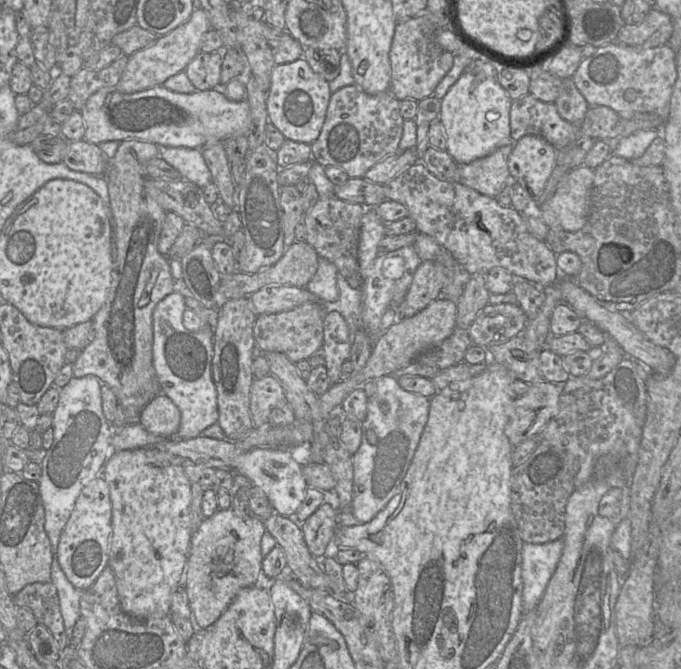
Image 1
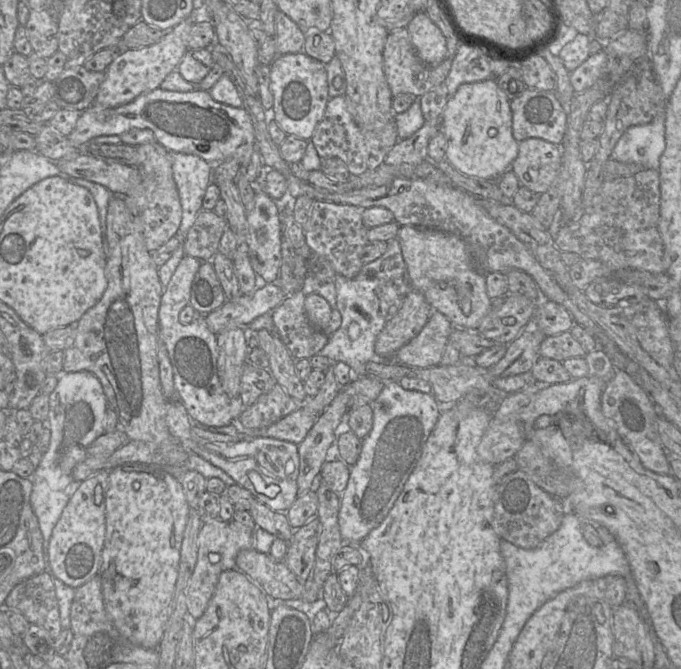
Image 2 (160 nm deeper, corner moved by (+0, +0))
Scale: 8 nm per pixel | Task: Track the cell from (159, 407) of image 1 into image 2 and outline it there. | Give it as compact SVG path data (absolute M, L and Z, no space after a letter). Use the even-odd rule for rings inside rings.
M182 401L167 403L166 423L171 435L176 437L187 451L221 468L237 484L249 490L257 500L273 511L288 511L296 501L300 469L298 445L270 437L243 439L236 443L211 443L193 433L189 414Z

